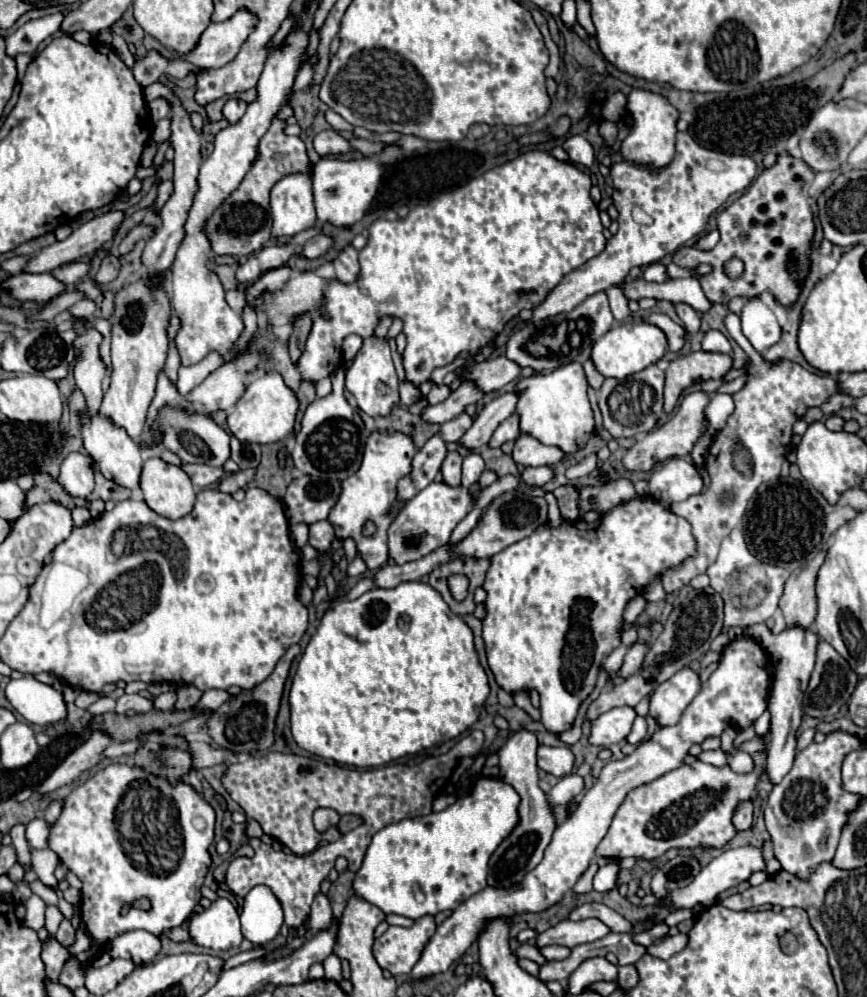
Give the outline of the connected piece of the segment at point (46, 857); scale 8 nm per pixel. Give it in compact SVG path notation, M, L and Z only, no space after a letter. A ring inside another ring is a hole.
M42 849L42 851L32 851L32 869L38 875L38 879L50 887L50 889L58 889L58 881L52 877L54 867L60 863L58 855L50 849Z

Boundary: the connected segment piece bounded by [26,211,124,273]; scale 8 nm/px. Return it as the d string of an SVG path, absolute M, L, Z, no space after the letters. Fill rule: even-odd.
M108 211L100 217L90 219L88 223L74 229L74 233L68 239L56 241L54 245L44 247L26 265L26 271L44 273L44 271L52 271L64 263L94 255L104 243L114 239L118 229L122 227L122 221L124 221L124 211Z

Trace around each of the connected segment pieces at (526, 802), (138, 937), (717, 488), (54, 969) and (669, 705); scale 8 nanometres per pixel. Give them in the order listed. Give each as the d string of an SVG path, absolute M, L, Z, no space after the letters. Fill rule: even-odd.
M518 731L510 741L498 751L500 755L500 779L512 785L520 795L520 807L518 807L518 825L514 831L498 845L494 855L490 857L490 873L488 873L488 885L490 887L512 887L522 883L524 875L530 873L540 861L550 845L550 839L556 831L556 817L554 809L550 807L546 793L538 785L538 767L536 767L536 735L530 731Z
M126 931L118 937L114 937L106 945L106 953L110 957L120 959L132 959L136 963L152 963L156 953L160 951L160 941L156 935L148 931Z
M728 313L726 329L730 337L748 353L752 365L748 369L744 387L738 393L734 393L736 403L734 413L728 417L726 427L710 445L706 457L706 469L712 477L710 487L700 495L670 505L672 513L690 521L692 533L698 541L698 555L688 559L682 567L670 569L662 575L662 587L666 593L680 591L682 587L690 585L690 579L694 579L700 573L706 573L706 567L710 567L710 563L714 563L714 559L718 557L722 539L742 521L744 511L748 508L748 503L754 497L760 483L772 481L780 475L782 463L786 459L786 449L792 439L792 425L800 417L804 417L804 413L810 407L820 407L828 395L838 393L838 381L830 375L810 373L808 369L792 361L778 361L778 363L766 361L760 353L754 351L750 341L742 335L738 315ZM734 447L746 447L746 451L750 451L750 463L754 463L754 471L750 475L742 475L734 467Z
M50 935L50 941L42 943L42 959L44 959L44 965L46 965L46 977L56 981L60 971L62 971L62 965L68 957L70 957L70 953L64 947L60 947L56 943L56 938Z
M690 667L674 673L650 695L650 717L654 717L660 727L678 723L682 711L692 703L694 695L698 695L700 685L698 673Z

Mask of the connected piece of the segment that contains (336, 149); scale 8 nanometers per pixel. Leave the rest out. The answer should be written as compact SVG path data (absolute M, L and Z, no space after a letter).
M328 129L328 131L322 131L314 137L314 149L320 157L346 155L348 151L352 151L352 145L344 135L340 135L334 129Z

